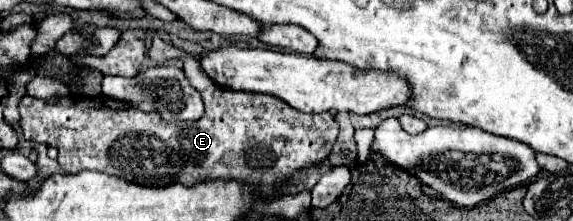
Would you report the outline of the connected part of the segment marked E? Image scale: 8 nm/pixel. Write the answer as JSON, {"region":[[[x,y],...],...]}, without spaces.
{"region":[[[207,77],[207,83],[209,83],[209,89],[199,89],[203,91],[205,95],[205,113],[199,121],[187,121],[187,123],[167,123],[161,119],[161,115],[157,111],[151,111],[151,113],[145,113],[141,111],[137,105],[131,105],[131,103],[121,103],[117,99],[109,99],[109,97],[59,97],[59,101],[55,103],[49,103],[47,99],[35,99],[35,97],[21,97],[19,101],[19,125],[23,129],[23,135],[25,139],[29,141],[29,135],[33,135],[33,141],[37,143],[47,143],[47,145],[53,145],[57,147],[59,151],[59,165],[67,171],[67,173],[79,173],[79,171],[85,171],[85,169],[93,169],[93,171],[105,171],[109,175],[115,175],[115,177],[125,177],[127,181],[131,183],[139,183],[139,185],[171,185],[171,183],[183,183],[183,185],[195,185],[195,183],[203,183],[203,181],[211,181],[211,179],[217,179],[217,177],[235,177],[235,179],[247,179],[247,181],[261,181],[263,189],[269,189],[273,183],[275,183],[275,175],[285,175],[289,177],[291,173],[295,171],[301,171],[301,169],[307,169],[311,167],[313,163],[317,161],[323,161],[327,159],[327,155],[331,153],[333,149],[333,143],[339,135],[339,125],[337,121],[333,119],[331,113],[321,113],[321,115],[307,115],[307,113],[299,113],[295,109],[291,109],[285,101],[277,99],[277,97],[271,97],[271,95],[259,95],[259,93],[245,93],[245,91],[231,91],[231,89],[223,89],[219,85],[215,85],[209,77]]]}

